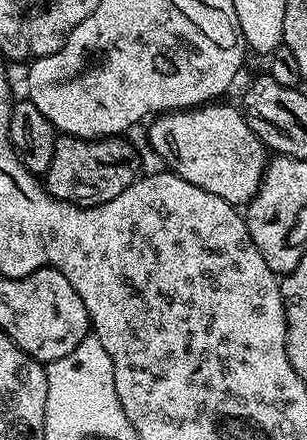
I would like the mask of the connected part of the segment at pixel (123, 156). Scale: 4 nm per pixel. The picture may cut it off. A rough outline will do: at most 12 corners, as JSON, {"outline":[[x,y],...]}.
{"outline":[[121,135],[58,136],[45,188],[98,205],[127,191],[139,161]]}

